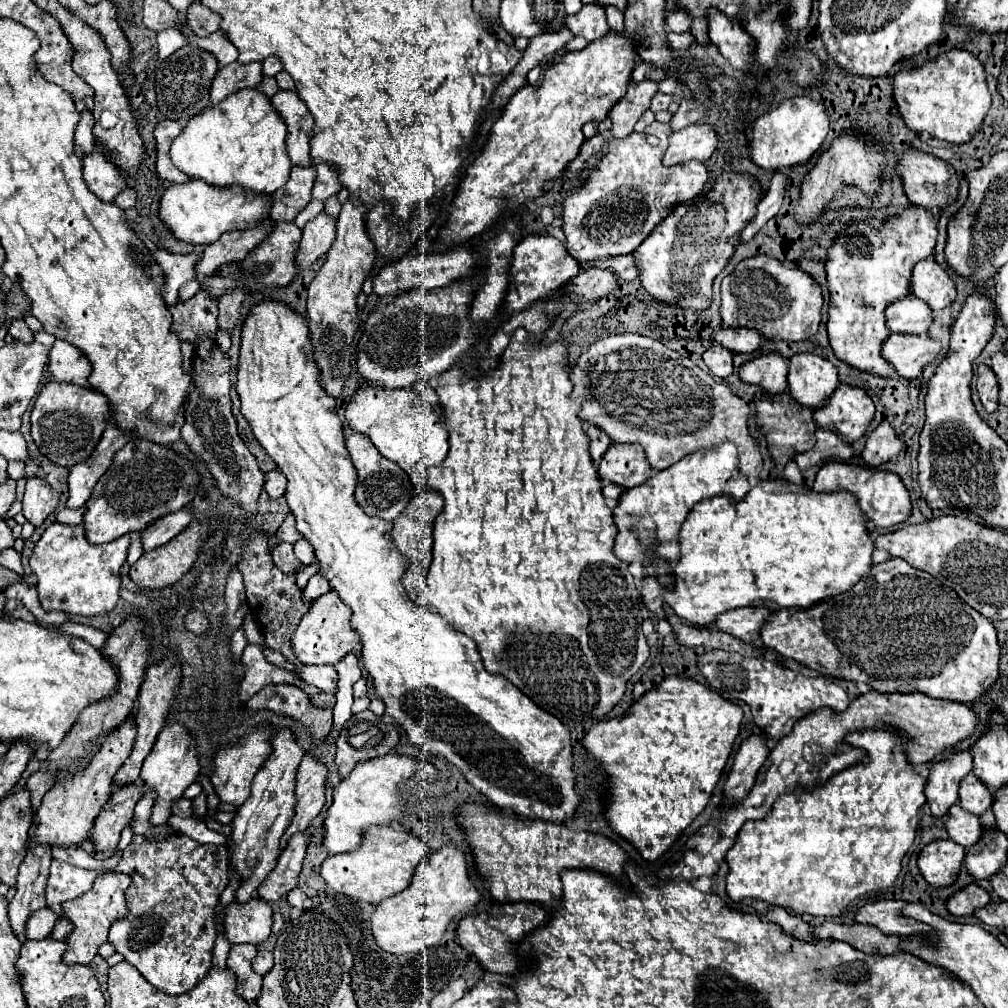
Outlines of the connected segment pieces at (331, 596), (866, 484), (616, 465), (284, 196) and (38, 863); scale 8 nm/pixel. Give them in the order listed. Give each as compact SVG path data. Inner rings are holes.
M334 589L318 597L312 603L310 611L302 617L296 633L292 635L292 647L298 661L304 665L334 665L346 653L350 653L360 643L360 635L352 629L350 615L352 611L338 599Z
M826 461L820 471L816 473L814 481L814 491L830 493L830 491L848 491L854 497L858 497L858 505L866 519L870 519L876 527L888 529L894 525L900 525L908 519L912 505L910 505L910 495L908 489L904 487L902 479L896 473L890 471L872 471L868 467L844 463L844 461Z
M610 443L598 463L598 475L604 481L634 487L650 477L652 467L644 459L644 451L636 443Z
M294 165L288 183L272 195L270 217L276 223L292 221L310 203L310 191L314 179L316 179L314 165L308 167Z
M40 845L40 847L32 847L26 853L24 863L20 865L20 873L18 873L18 881L16 881L18 891L8 905L8 917L10 917L10 925L12 925L14 933L18 935L18 939L22 943L26 941L26 937L24 937L26 919L36 909L46 907L44 887L46 887L50 863L52 863L50 849L46 845Z

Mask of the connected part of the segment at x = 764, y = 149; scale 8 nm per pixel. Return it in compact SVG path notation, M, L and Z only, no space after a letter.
M794 97L782 101L776 109L758 117L752 125L752 139L748 141L750 159L762 169L792 167L808 161L822 145L828 133L828 113L822 103L810 97Z

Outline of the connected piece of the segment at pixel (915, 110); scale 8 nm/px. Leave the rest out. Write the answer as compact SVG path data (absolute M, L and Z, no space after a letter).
M950 49L922 67L898 71L894 75L894 101L898 115L912 131L926 131L944 141L966 143L980 129L992 99L982 63L966 49Z

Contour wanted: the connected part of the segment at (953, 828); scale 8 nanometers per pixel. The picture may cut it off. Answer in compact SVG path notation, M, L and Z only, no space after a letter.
M958 803L952 809L948 809L948 817L944 817L944 827L946 827L950 839L964 845L966 849L970 845L974 845L982 835L980 819L976 815L960 809Z

